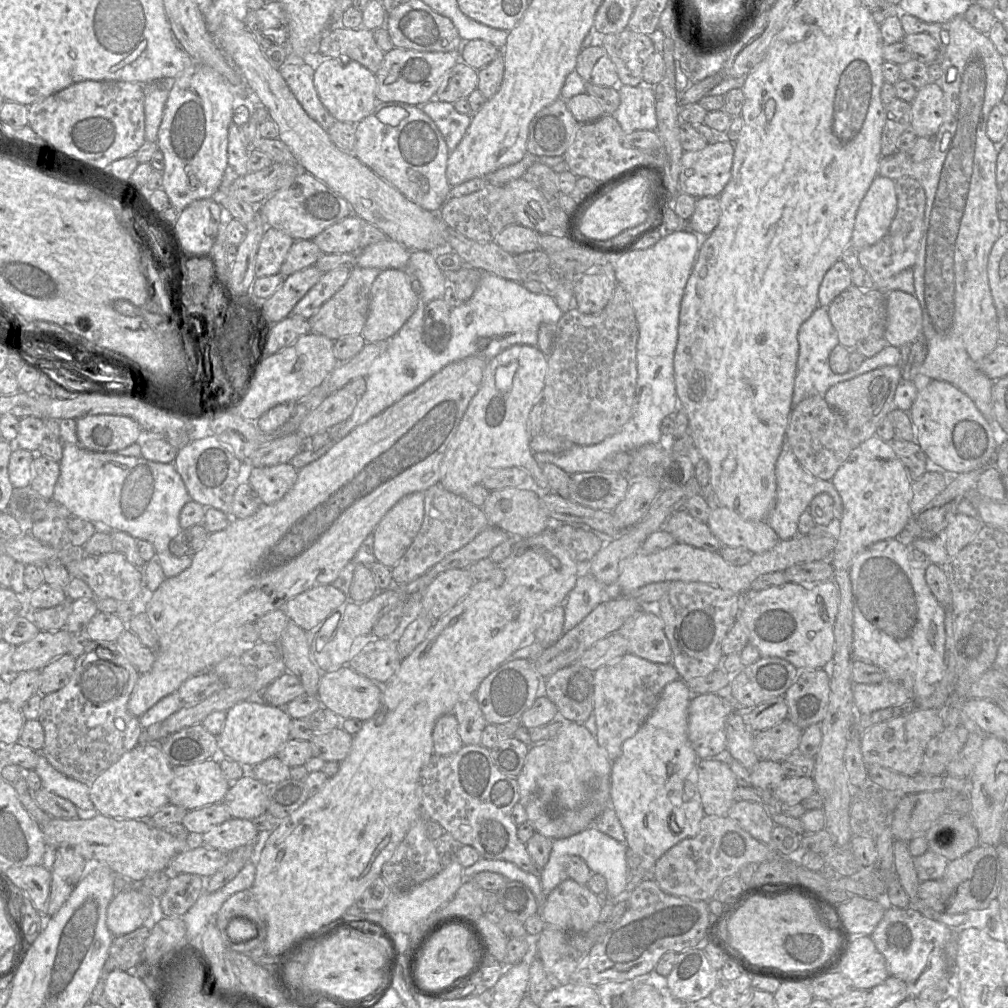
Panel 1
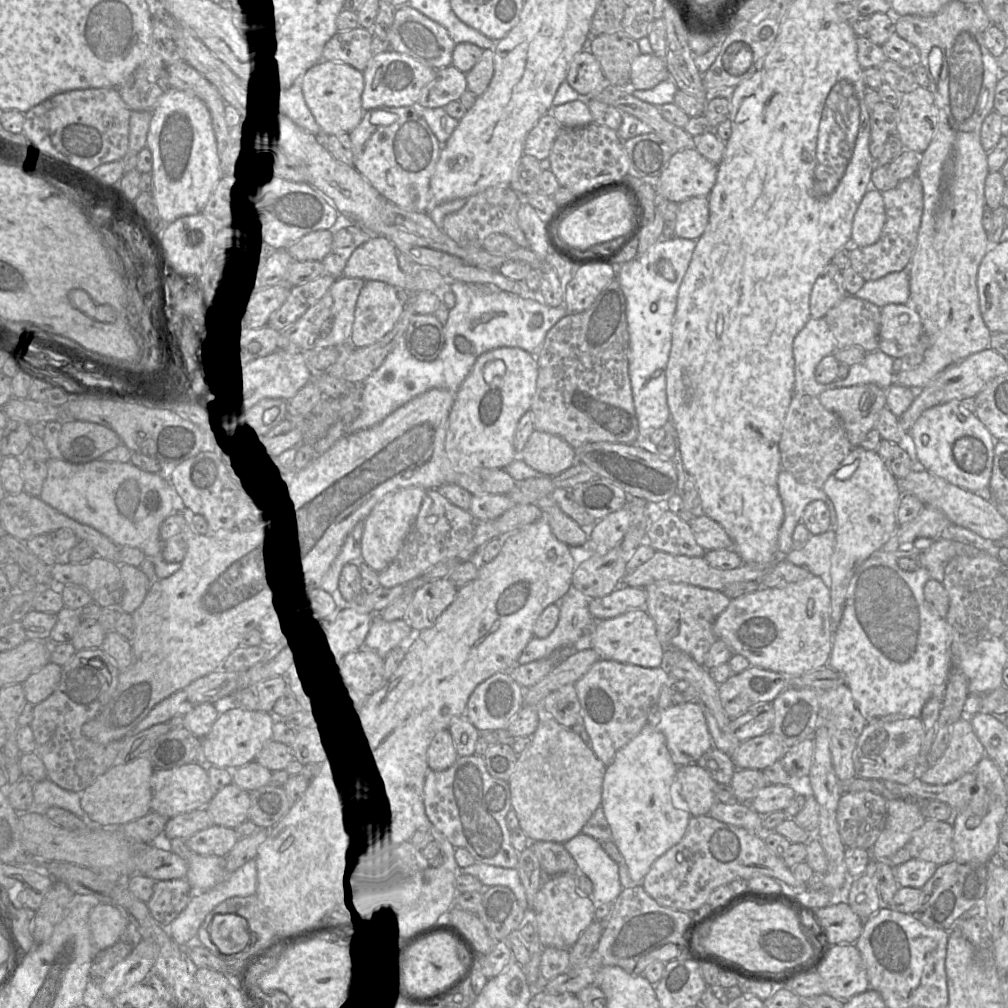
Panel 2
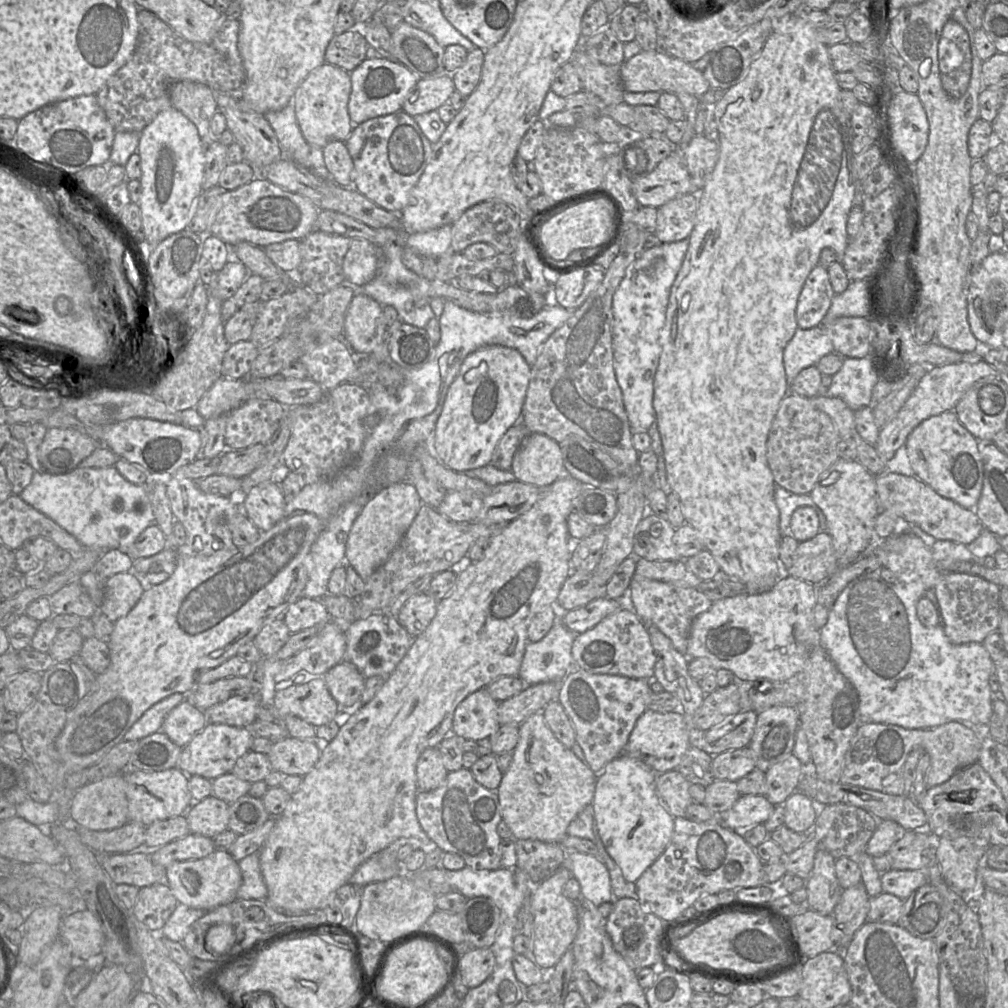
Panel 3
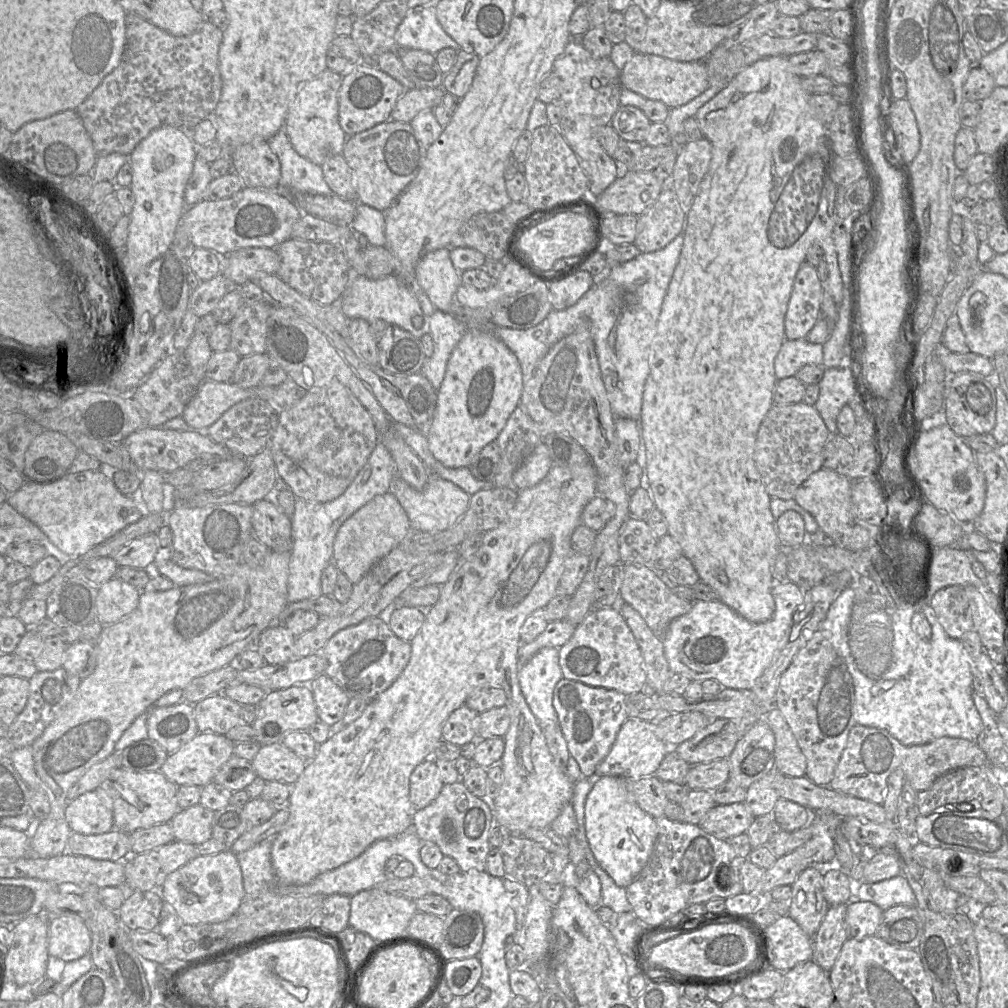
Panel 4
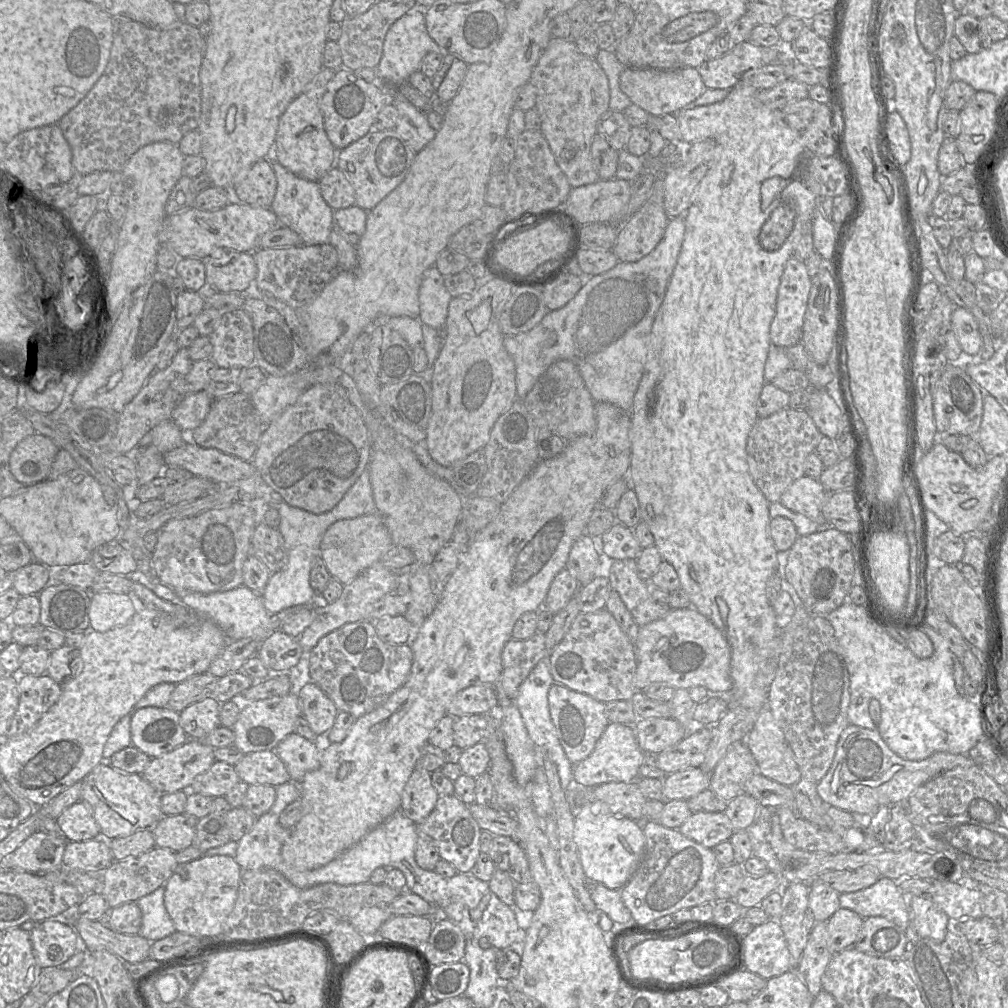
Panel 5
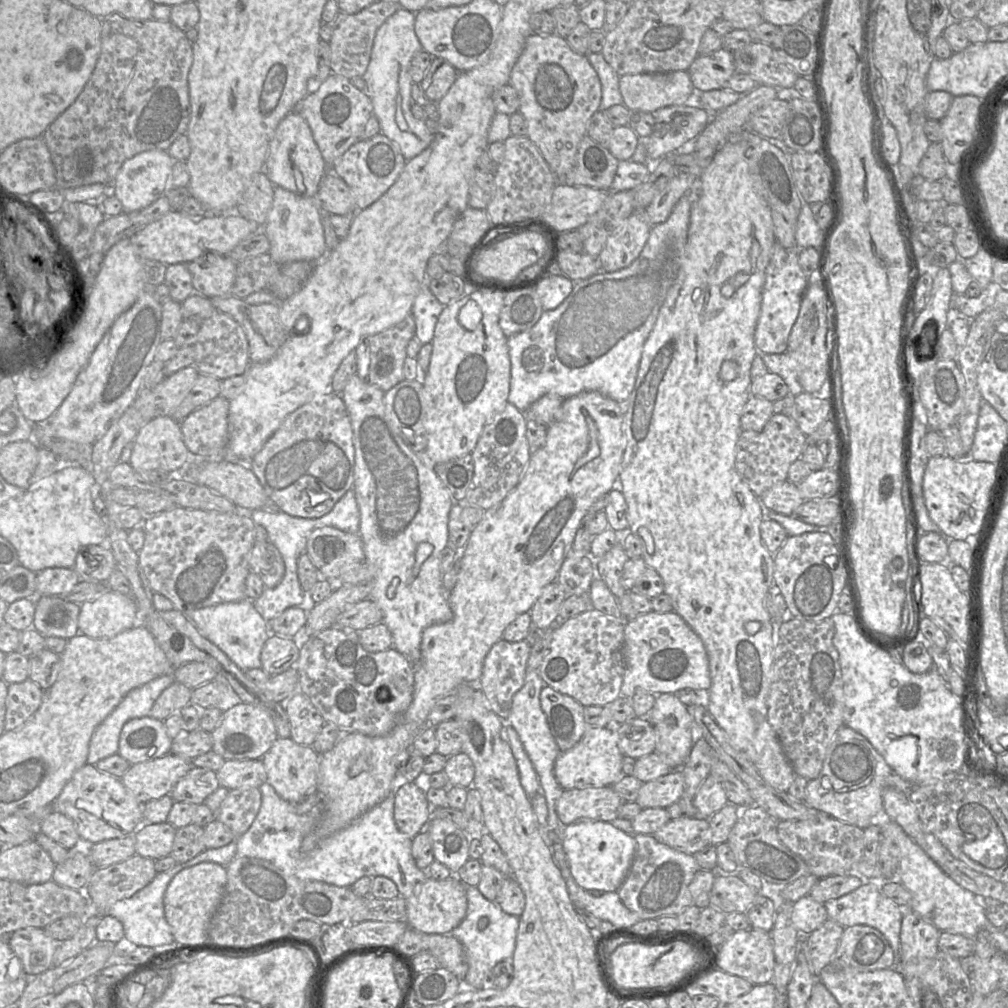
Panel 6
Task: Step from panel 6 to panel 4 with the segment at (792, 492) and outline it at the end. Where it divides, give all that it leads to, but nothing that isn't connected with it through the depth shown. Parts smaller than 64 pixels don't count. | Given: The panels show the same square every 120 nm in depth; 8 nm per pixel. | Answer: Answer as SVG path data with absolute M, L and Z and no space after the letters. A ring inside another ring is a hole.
M821 468L799 486L793 499L816 519L823 533L831 540L839 540L854 524L851 484L852 481L845 475L832 469Z

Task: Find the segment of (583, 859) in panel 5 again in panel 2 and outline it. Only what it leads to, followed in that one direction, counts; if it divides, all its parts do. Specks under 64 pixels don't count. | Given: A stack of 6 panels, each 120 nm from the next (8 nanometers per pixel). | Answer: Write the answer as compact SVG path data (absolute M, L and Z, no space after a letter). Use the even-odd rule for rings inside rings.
M651 721L629 743L616 752L610 765L607 766L603 787L601 807L612 831L612 841L616 844L625 859L630 878L640 883L649 872L652 864L684 836L691 815L673 806L671 786L678 766L672 761L666 745L665 736L659 732Z

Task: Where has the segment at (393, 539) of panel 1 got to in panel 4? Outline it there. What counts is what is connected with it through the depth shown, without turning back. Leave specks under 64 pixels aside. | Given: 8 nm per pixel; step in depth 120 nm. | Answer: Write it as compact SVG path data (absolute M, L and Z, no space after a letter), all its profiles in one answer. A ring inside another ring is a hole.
M390 491L378 495L341 525L334 540L332 561L355 584L400 544L410 528L409 518L396 497Z

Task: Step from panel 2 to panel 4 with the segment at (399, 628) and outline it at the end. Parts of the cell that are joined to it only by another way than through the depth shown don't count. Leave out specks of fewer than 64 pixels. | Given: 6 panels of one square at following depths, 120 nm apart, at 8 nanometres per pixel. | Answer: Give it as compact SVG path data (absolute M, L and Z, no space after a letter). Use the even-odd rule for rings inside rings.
M380 615L338 631L329 639L322 652L328 661L324 674L341 687L350 699L362 697L372 700L386 690L402 673L410 659L411 644L398 638L390 629L385 615Z

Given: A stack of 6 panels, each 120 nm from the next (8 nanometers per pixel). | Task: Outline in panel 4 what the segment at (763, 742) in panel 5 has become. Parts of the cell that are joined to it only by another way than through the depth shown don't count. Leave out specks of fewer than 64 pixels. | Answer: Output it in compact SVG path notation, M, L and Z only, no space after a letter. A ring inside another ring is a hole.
M772 709L764 718L775 736L774 769L786 777L806 775L807 762L795 736L778 709Z

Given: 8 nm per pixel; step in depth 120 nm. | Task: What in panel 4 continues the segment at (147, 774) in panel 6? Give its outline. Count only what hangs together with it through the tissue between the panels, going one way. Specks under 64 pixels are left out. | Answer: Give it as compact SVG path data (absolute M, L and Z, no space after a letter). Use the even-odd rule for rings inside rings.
M199 732L179 749L170 753L159 771L177 786L203 787L213 780L219 768L233 755L234 745L235 743L225 735Z

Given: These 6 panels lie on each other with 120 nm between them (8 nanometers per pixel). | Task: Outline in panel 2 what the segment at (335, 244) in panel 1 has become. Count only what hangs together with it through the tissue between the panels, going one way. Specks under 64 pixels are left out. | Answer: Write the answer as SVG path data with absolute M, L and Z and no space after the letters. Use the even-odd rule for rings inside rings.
M331 230L309 233L287 248L297 262L322 261L330 252L333 240Z

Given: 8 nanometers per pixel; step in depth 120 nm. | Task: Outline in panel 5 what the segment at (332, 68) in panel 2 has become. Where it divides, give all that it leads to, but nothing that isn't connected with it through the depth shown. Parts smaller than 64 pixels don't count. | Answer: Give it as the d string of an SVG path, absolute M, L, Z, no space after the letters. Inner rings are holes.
M323 67L306 90L288 105L279 120L272 150L272 154L284 168L300 178L313 182L319 182L336 162L338 151L325 132L324 119L320 110L320 101L335 72Z

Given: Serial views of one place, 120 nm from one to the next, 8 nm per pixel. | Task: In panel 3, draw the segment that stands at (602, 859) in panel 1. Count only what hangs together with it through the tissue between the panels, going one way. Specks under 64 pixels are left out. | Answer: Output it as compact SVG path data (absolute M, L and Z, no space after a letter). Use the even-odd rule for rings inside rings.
M565 851L565 865L580 884L581 898L597 907L606 902L614 904L610 875L599 858L581 853Z

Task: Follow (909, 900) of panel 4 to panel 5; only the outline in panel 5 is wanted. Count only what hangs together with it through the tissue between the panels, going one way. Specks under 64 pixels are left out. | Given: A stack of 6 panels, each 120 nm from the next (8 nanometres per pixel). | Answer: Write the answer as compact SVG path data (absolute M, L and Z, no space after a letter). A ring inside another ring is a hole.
M881 877L873 885L855 892L841 893L840 908L850 909L863 918L885 917L903 929L909 926L910 908L897 882Z

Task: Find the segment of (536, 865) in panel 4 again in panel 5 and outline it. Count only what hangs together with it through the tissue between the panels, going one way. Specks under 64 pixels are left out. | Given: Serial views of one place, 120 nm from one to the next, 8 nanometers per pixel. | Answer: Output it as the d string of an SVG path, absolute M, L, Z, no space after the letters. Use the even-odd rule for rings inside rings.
M495 836L488 855L496 869L507 873L515 884L533 881L525 851L517 841L506 836Z

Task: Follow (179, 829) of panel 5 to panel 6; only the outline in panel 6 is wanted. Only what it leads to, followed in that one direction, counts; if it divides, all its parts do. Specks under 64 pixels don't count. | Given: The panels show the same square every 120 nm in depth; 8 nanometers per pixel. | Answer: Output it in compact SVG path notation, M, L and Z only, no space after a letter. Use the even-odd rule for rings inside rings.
M168 822L140 825L133 834L136 854L153 860L168 856L172 851L176 830Z

